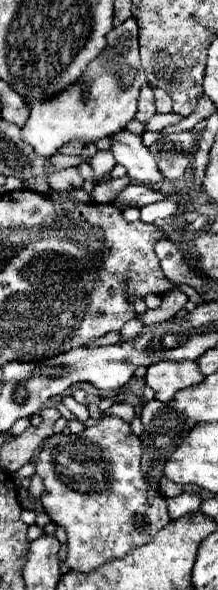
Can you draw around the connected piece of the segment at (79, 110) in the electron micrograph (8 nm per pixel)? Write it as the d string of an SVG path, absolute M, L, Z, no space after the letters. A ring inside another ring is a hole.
M128 18L124 24L112 28L106 36L108 46L90 62L86 74L72 88L66 88L60 96L46 102L32 102L28 124L22 136L40 156L54 156L56 150L70 140L96 142L124 130L136 114L140 88L146 84L144 68L138 54L138 24L136 18Z

